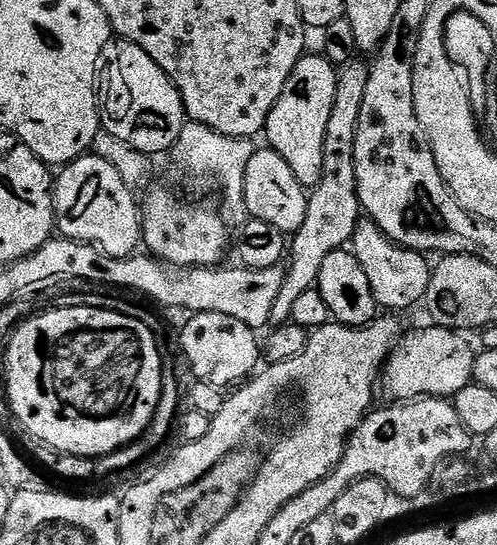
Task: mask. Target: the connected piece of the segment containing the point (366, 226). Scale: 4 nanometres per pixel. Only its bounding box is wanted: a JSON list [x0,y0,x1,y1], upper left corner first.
[351,223,431,311]

